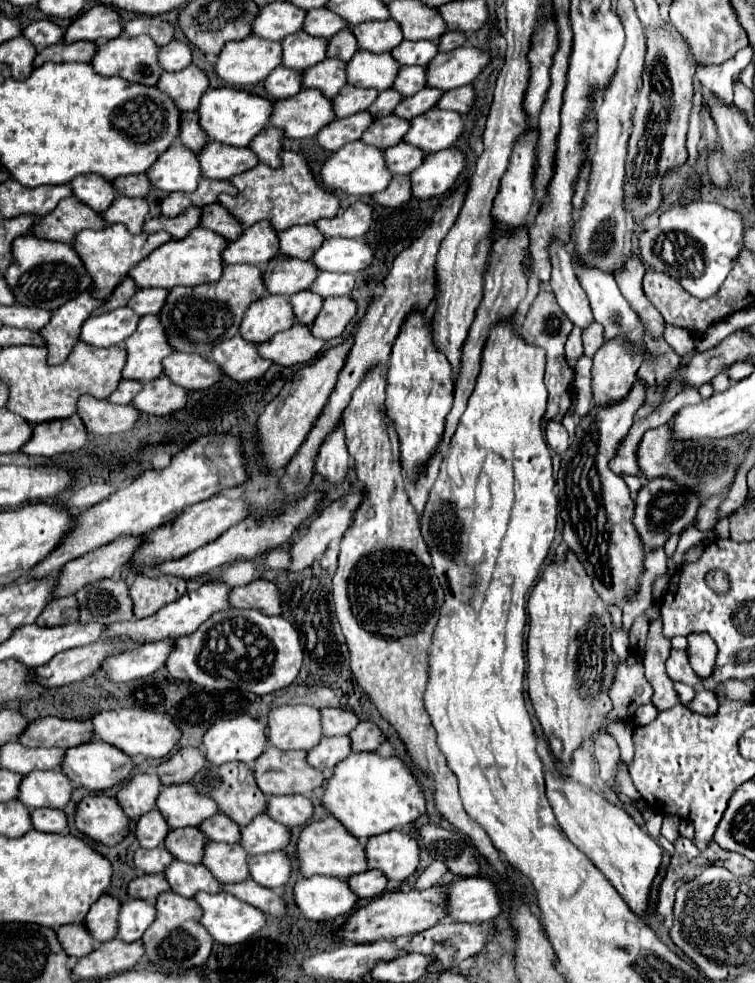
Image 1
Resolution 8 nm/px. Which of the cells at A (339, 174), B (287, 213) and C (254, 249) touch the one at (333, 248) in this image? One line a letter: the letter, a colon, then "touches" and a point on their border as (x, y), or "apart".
A: apart
B: apart
C: apart

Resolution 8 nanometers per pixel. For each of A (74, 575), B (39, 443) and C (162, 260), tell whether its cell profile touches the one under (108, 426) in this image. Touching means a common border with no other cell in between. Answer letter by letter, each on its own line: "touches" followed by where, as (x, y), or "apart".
A: apart
B: touches (83, 423)
C: apart

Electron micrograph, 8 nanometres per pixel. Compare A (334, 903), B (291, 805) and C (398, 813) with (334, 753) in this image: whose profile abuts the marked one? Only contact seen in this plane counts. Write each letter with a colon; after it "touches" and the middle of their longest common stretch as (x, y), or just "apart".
A: apart
B: apart
C: touches (338, 763)

